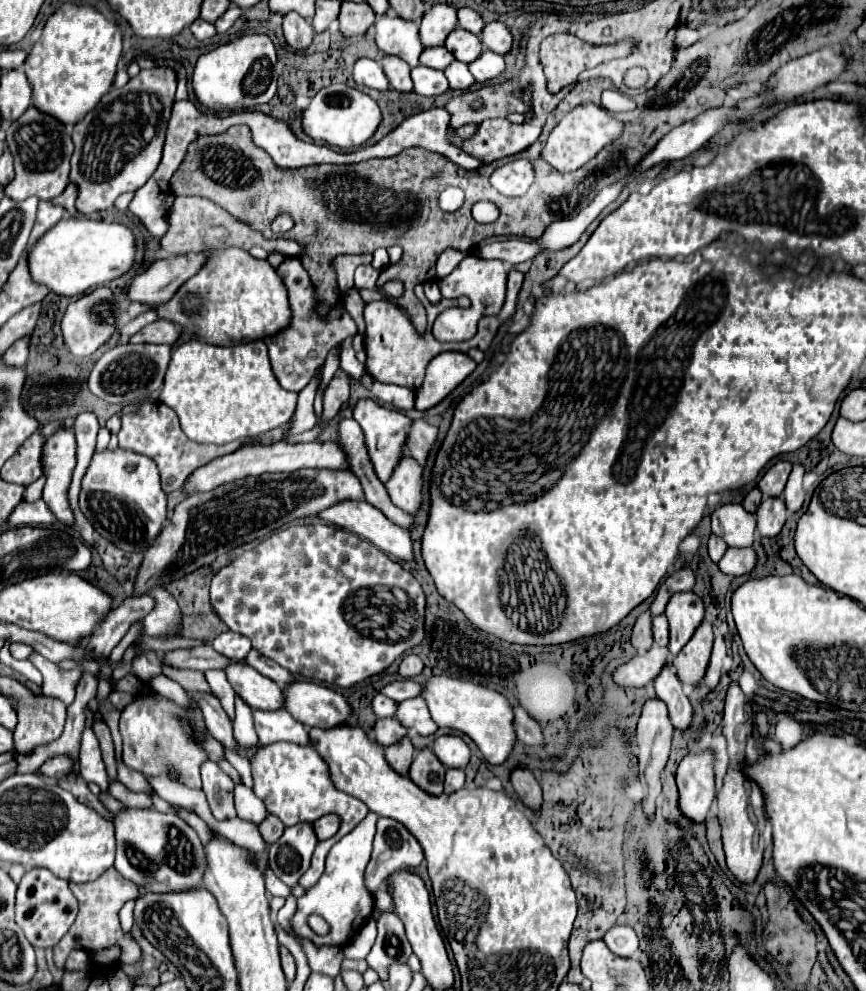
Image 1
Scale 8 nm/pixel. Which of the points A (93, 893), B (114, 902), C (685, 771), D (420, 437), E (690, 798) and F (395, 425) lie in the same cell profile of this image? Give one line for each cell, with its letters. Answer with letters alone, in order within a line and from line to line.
A B
C E
D
F

